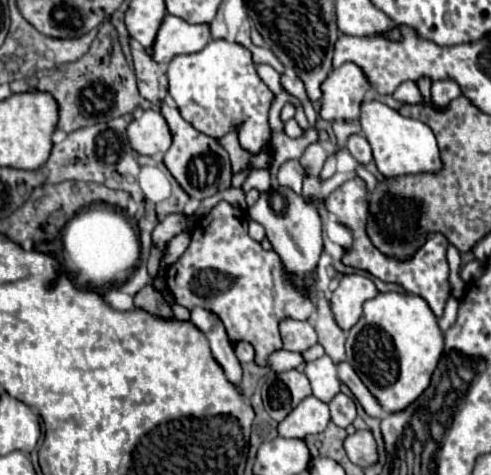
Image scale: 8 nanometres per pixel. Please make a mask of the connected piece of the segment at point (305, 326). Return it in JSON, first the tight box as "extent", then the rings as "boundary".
{"extent":[280,318,318,352],"boundary":[[[288,318],[280,324],[280,334],[282,334],[284,350],[292,350],[292,352],[304,352],[318,342],[316,330],[310,326],[310,322]]]}

